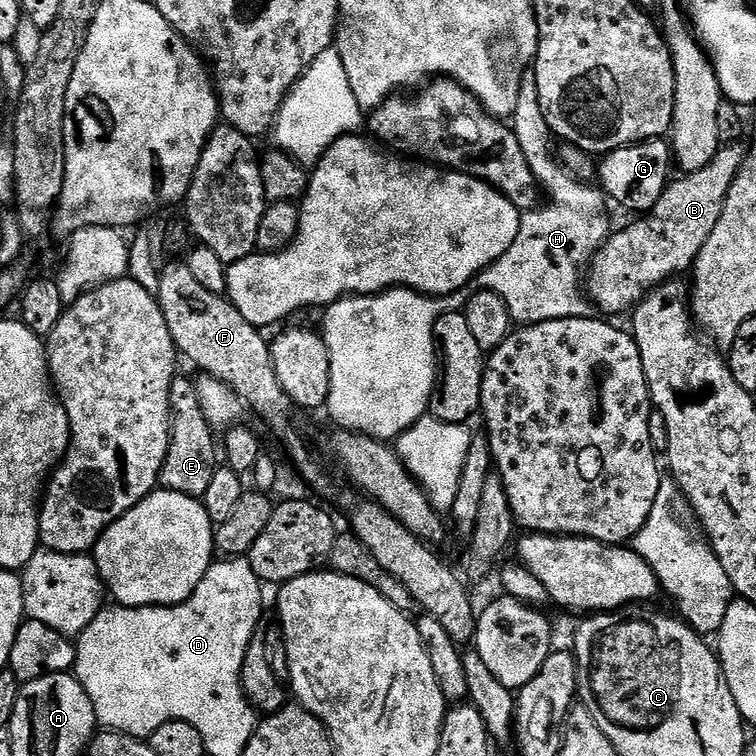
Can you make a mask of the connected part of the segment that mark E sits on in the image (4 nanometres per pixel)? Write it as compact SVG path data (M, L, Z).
M177 375L170 386L170 410L172 411L172 437L166 454L166 462L160 471L159 487L166 492L177 492L202 498L214 479L218 467L218 436L212 423L198 402L196 380Z

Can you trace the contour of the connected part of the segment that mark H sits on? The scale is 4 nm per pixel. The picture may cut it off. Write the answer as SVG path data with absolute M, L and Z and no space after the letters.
M528 69L522 76L522 84L518 90L518 104L515 106L514 116L511 117L510 127L518 138L518 146L522 146L526 154L532 173L542 185L543 195L544 192L548 195L549 204L541 203L521 215L518 238L514 238L514 246L510 246L510 250L506 250L506 254L502 254L498 262L494 262L485 272L480 273L479 287L485 292L493 292L498 298L502 298L502 302L506 302L506 310L510 310L513 321L520 326L550 322L558 318L592 316L594 308L586 295L586 269L592 263L592 257L595 256L596 251L604 245L610 235L610 227L608 228L610 204L599 187L576 179L560 163L554 148L552 152L554 137L545 115L542 114L541 103L538 102L535 69Z

